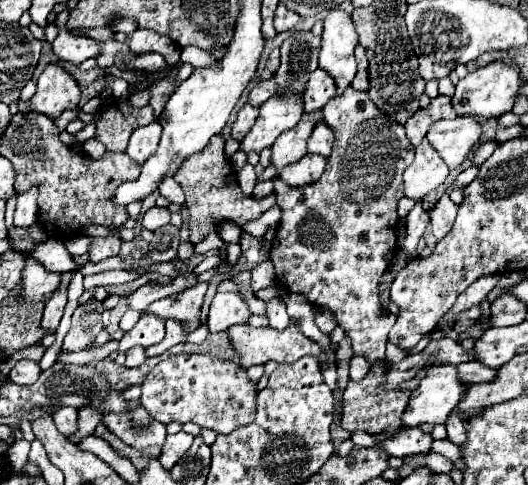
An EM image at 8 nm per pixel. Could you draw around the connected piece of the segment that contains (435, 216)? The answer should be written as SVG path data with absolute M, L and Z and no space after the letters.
M444 195L436 203L436 207L430 211L430 227L432 227L432 233L438 241L450 233L454 219L456 219L456 211L458 211L458 205L454 205L448 195Z

